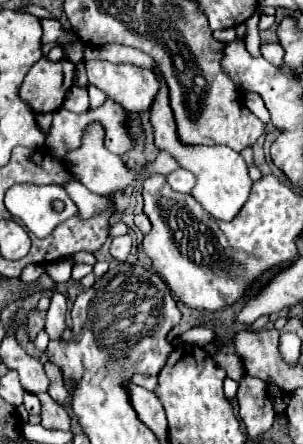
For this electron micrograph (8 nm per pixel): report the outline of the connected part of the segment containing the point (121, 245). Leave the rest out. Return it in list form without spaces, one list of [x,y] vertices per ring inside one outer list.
[[[126,234],[126,236],[118,236],[118,238],[112,238],[112,244],[110,244],[110,254],[116,258],[116,260],[122,260],[126,262],[128,254],[130,254],[130,246],[132,246],[132,238]]]

